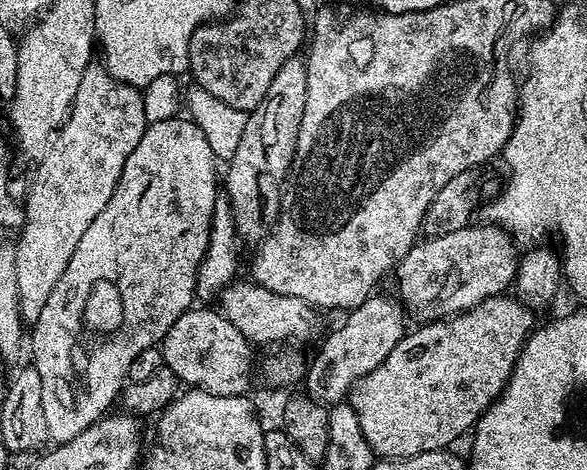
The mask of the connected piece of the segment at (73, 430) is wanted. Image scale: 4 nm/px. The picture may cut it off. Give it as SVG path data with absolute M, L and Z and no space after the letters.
M176 117L149 123L146 126L143 137L139 137L139 145L135 145L135 153L131 153L131 157L127 157L127 165L123 165L123 173L119 177L119 185L115 185L115 193L111 193L111 201L107 201L107 205L103 205L103 213L99 213L99 217L95 217L95 221L91 221L91 225L87 225L87 233L83 233L83 237L79 237L79 245L75 245L75 253L71 253L71 261L67 261L67 269L63 269L63 277L59 277L55 289L51 289L51 297L47 297L47 305L43 305L43 313L39 313L39 321L31 324L31 339L33 335L33 359L31 359L31 365L39 373L39 381L43 381L43 417L47 420L47 433L54 444L66 443L67 441L71 441L71 437L79 437L79 433L83 433L83 429L87 429L92 423L96 423L98 419L102 418L112 408L109 406L112 403L116 404L118 402L119 396L129 377L131 361L135 361L135 357L139 353L143 353L143 349L157 347L160 344L161 338L167 333L167 329L171 329L171 325L175 325L175 321L179 321L179 317L183 317L183 313L194 306L197 294L199 265L207 253L215 205L219 202L219 171L217 175L217 166L219 166L219 160L213 155L207 137L204 136L199 125L189 117Z

